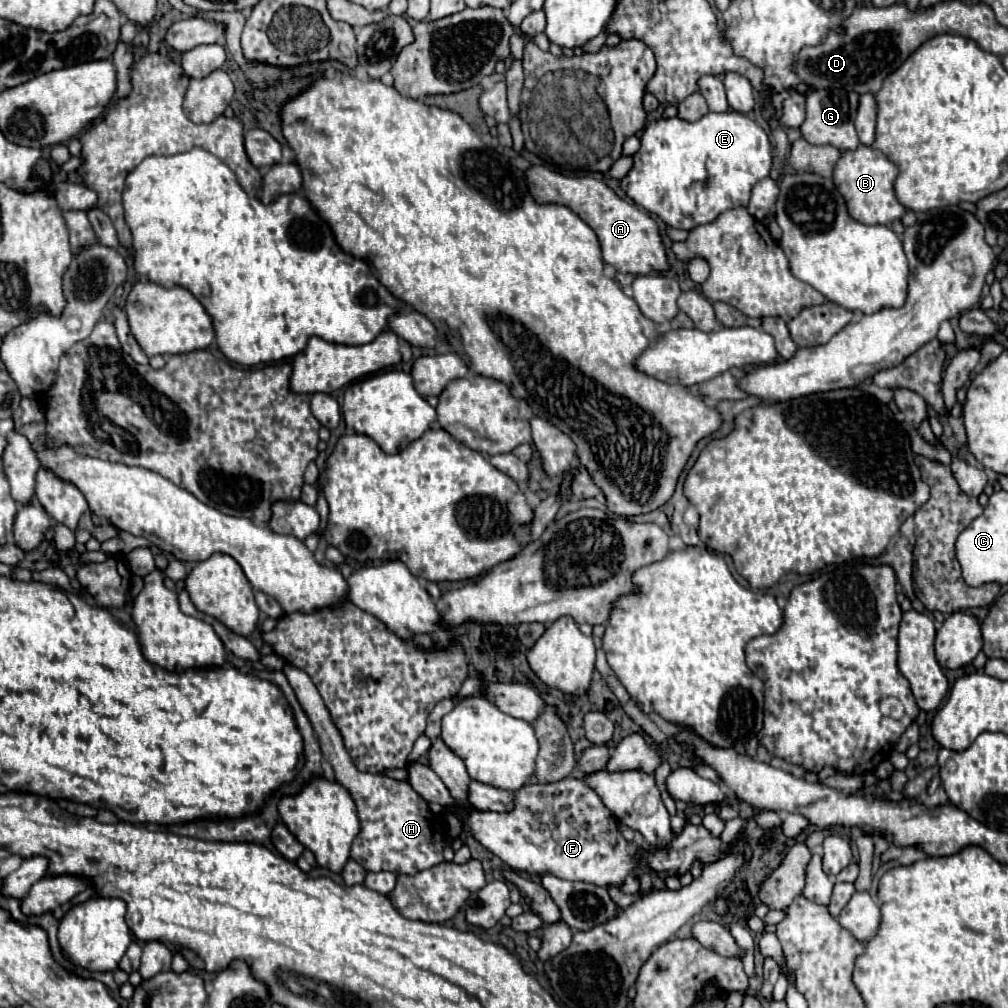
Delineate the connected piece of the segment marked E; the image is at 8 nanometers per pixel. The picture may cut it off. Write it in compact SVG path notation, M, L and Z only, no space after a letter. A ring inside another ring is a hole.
M738 111L708 113L688 123L678 117L648 123L642 133L642 147L634 155L634 167L622 179L622 189L648 213L658 215L676 229L694 229L698 203L704 197L728 199L732 207L746 207L752 187L770 175L772 143L768 133L750 117Z

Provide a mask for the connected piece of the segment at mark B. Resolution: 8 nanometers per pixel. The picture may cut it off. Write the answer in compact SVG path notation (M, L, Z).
M858 145L856 151L842 151L834 167L834 183L848 205L852 219L864 225L890 225L894 219L904 215L904 207L894 195L894 181L898 177L898 167L882 153L868 145Z

